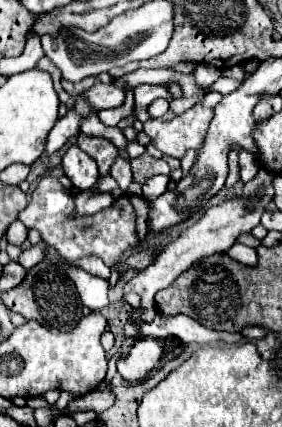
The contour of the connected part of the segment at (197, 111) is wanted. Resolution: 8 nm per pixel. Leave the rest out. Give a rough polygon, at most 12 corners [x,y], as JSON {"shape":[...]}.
{"shape":[[222,94],[164,122],[150,118],[144,132],[160,152],[182,158],[198,150]]}

